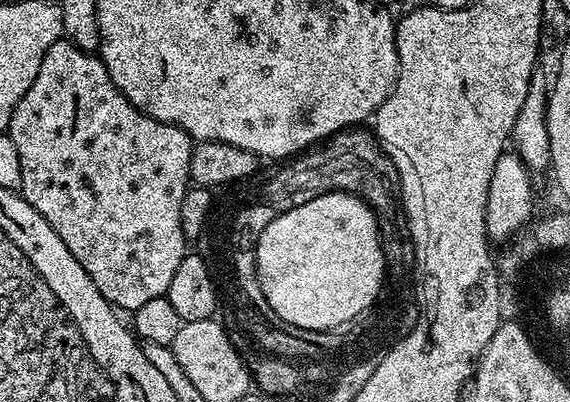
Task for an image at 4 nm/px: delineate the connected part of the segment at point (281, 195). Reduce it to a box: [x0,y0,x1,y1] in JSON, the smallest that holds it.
[261,129,417,276]

